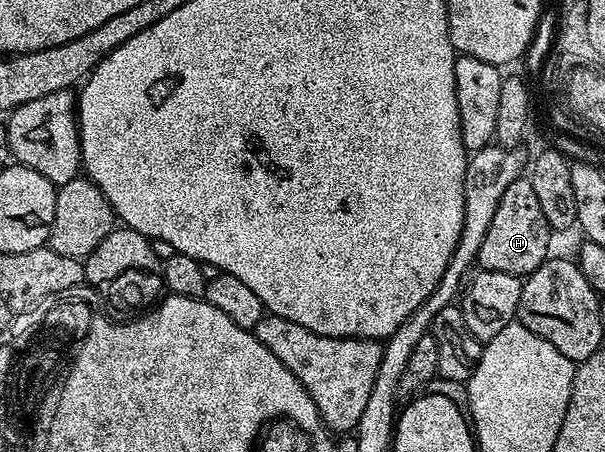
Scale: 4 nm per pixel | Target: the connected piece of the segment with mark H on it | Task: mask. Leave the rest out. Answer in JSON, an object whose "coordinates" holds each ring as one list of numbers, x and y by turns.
{"coordinates":[[520,177,505,189,501,205,497,205,497,213,493,213,489,233,485,233,485,241,481,241,478,266,484,271,513,273,520,277,532,275,549,258,547,250,551,247,551,238,551,226,545,221,545,213,541,213,530,178]]}

